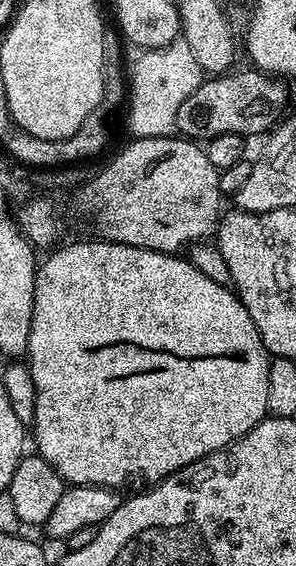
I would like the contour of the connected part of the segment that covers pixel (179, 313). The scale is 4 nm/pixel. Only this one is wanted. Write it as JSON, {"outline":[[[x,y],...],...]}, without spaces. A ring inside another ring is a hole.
{"outline":[[[108,240],[96,241],[73,242],[62,250],[54,249],[54,254],[37,267],[27,355],[31,380],[35,380],[35,420],[31,427],[31,442],[37,445],[39,457],[47,460],[47,464],[51,464],[66,483],[106,486],[118,492],[140,492],[156,486],[187,464],[230,446],[267,417],[267,372],[271,355],[236,293],[228,285],[220,286],[205,276],[188,257],[160,254]]]}

